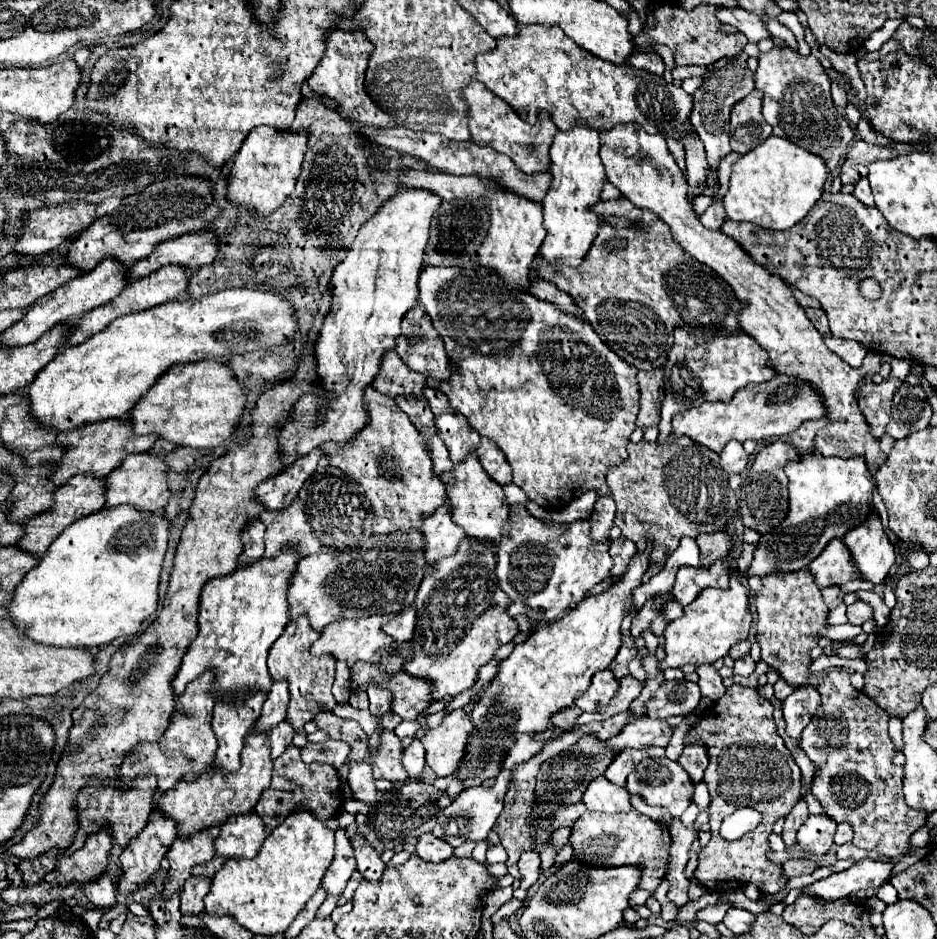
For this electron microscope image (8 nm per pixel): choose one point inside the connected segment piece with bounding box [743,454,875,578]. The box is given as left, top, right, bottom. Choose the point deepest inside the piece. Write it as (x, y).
(827, 496)

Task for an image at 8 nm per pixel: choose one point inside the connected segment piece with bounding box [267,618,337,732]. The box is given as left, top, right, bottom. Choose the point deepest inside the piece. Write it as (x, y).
(310, 679)

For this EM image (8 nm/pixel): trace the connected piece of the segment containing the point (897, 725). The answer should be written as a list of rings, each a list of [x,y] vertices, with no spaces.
[[[891,716],[889,718],[889,734],[891,734],[891,740],[895,742],[895,749],[902,751],[903,750],[903,726],[901,726],[901,718],[897,716]]]

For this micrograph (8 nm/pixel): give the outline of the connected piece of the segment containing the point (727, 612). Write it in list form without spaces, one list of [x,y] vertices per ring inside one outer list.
[[[731,576],[729,590],[717,590],[717,588],[705,588],[699,592],[697,600],[685,606],[685,614],[677,620],[667,622],[663,630],[663,650],[665,658],[659,662],[659,670],[667,668],[681,668],[685,664],[701,666],[701,664],[713,664],[719,658],[725,658],[729,648],[741,640],[747,640],[749,628],[751,628],[751,612],[747,608],[747,588],[737,580],[737,576]]]

